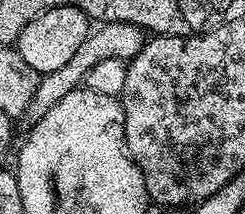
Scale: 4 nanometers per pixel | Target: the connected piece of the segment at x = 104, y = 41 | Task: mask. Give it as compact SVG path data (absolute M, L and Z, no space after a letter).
M106 22L97 25L89 33L82 48L78 48L78 52L74 52L74 56L70 56L67 64L62 64L62 68L54 68L54 72L41 77L38 88L34 92L34 100L30 100L30 104L22 115L23 121L35 124L38 120L42 120L42 116L46 116L46 112L50 112L50 108L54 108L54 104L58 104L58 100L62 100L62 96L66 96L83 83L84 77L88 75L90 68L94 68L94 64L98 64L98 60L114 60L115 58L130 60L141 50L145 41L145 31L129 22Z

